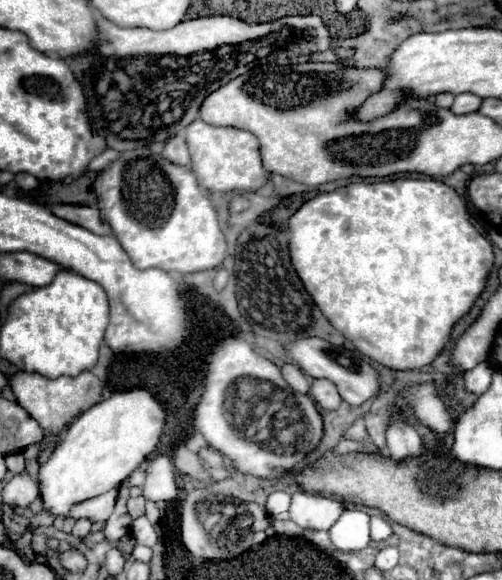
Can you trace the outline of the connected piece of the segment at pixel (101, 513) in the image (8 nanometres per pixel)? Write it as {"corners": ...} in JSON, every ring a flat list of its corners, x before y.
{"corners":[[118,488,106,492,106,494,100,494,96,498,90,498,90,500,84,500,84,502,78,502,72,506,70,510,70,516,72,518,88,518,92,522,98,522,98,520,108,520,110,514,114,512,114,504,116,504,116,498,118,498]]}

